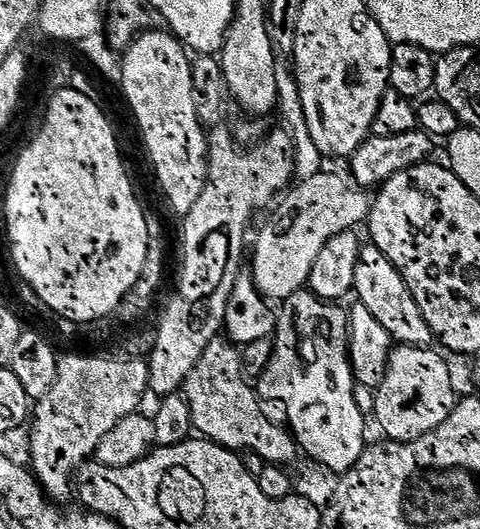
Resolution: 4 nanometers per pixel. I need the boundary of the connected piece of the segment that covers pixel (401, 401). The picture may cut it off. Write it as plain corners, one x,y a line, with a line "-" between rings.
399,344
391,354
391,360
386,373
386,379
380,386
382,393
382,406
378,409
378,421
382,429
394,443
419,441
429,433
449,421
456,408
454,401
454,377
450,374
450,365
437,353
437,348
423,347
421,345

